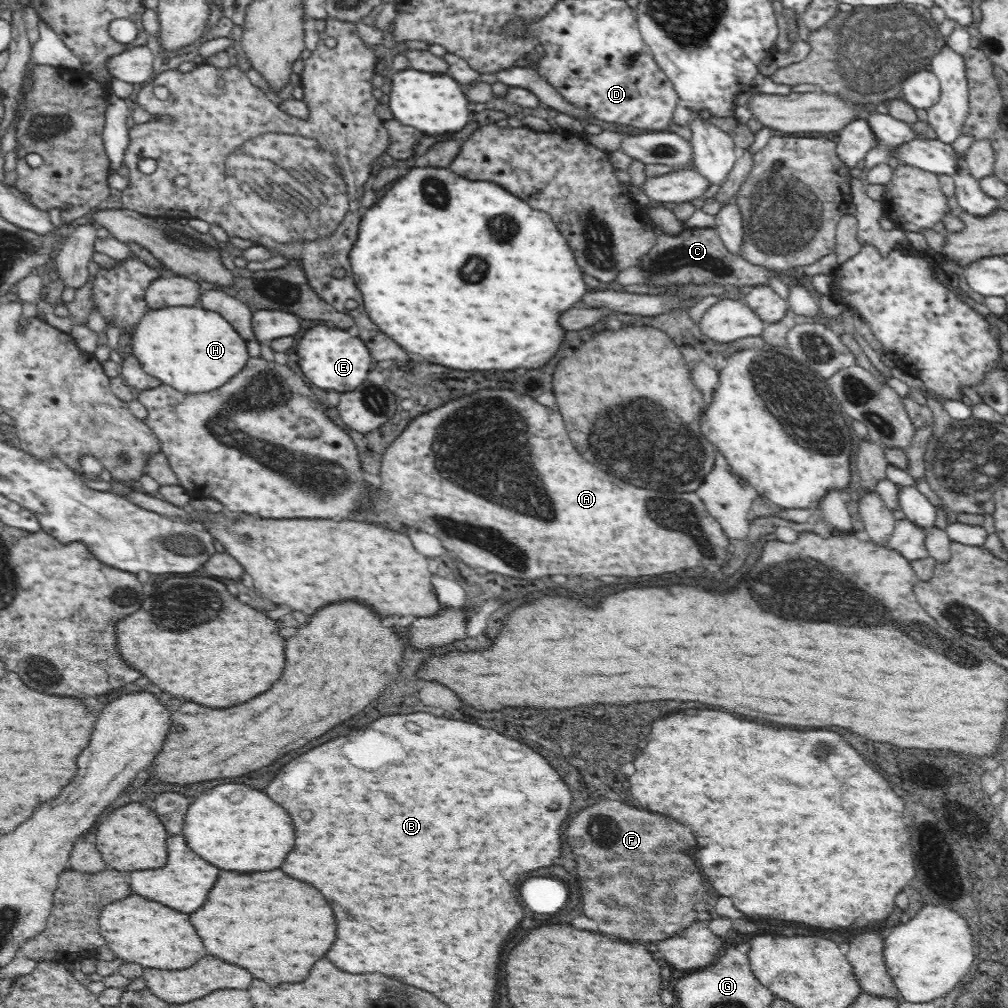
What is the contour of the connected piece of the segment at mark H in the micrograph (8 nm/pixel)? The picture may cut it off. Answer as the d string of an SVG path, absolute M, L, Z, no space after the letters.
M192 306L152 310L144 322L139 322L130 345L132 354L150 376L160 378L162 384L174 386L180 392L210 392L220 388L250 358L244 338L220 314Z

